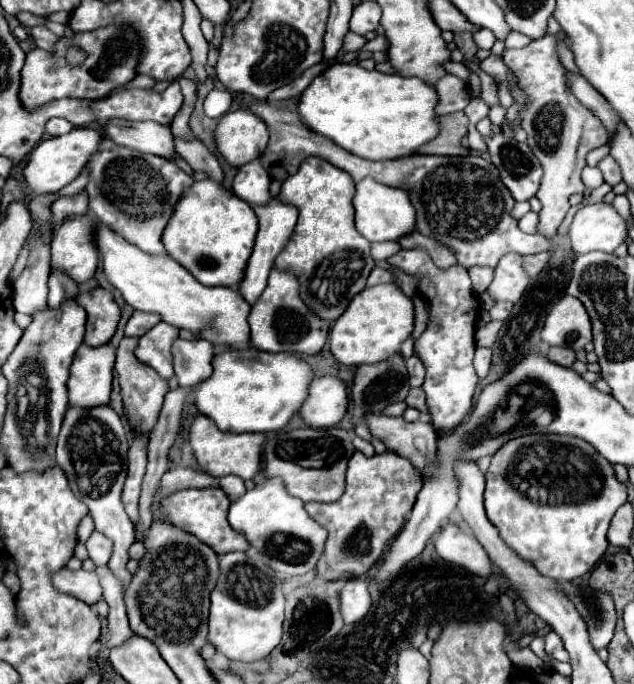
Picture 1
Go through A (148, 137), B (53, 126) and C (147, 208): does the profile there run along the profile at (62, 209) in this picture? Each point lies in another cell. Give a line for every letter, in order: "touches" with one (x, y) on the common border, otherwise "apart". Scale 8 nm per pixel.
A: apart
B: apart
C: touches (87, 200)

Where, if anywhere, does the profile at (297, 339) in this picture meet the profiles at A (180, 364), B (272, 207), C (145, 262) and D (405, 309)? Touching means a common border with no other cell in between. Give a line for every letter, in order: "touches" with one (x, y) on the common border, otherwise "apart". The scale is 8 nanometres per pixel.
A: apart
B: touches (265, 286)
C: touches (249, 325)
D: touches (328, 334)

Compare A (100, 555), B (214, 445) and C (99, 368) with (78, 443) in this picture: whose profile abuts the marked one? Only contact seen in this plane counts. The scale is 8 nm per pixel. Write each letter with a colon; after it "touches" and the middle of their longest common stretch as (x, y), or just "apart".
A: touches (109, 540)
B: apart
C: touches (88, 407)

